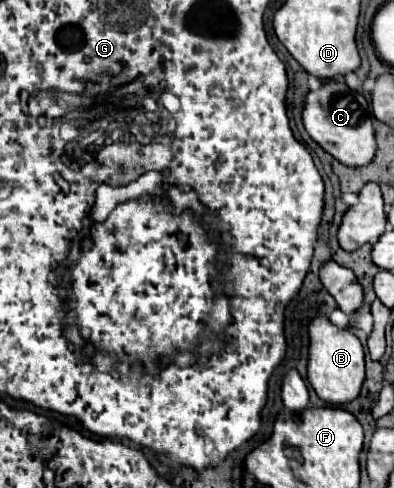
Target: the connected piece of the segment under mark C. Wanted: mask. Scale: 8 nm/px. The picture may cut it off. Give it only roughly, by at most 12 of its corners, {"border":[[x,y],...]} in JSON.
{"border":[[342,80],[310,90],[302,122],[346,166],[374,156],[372,110]]}

